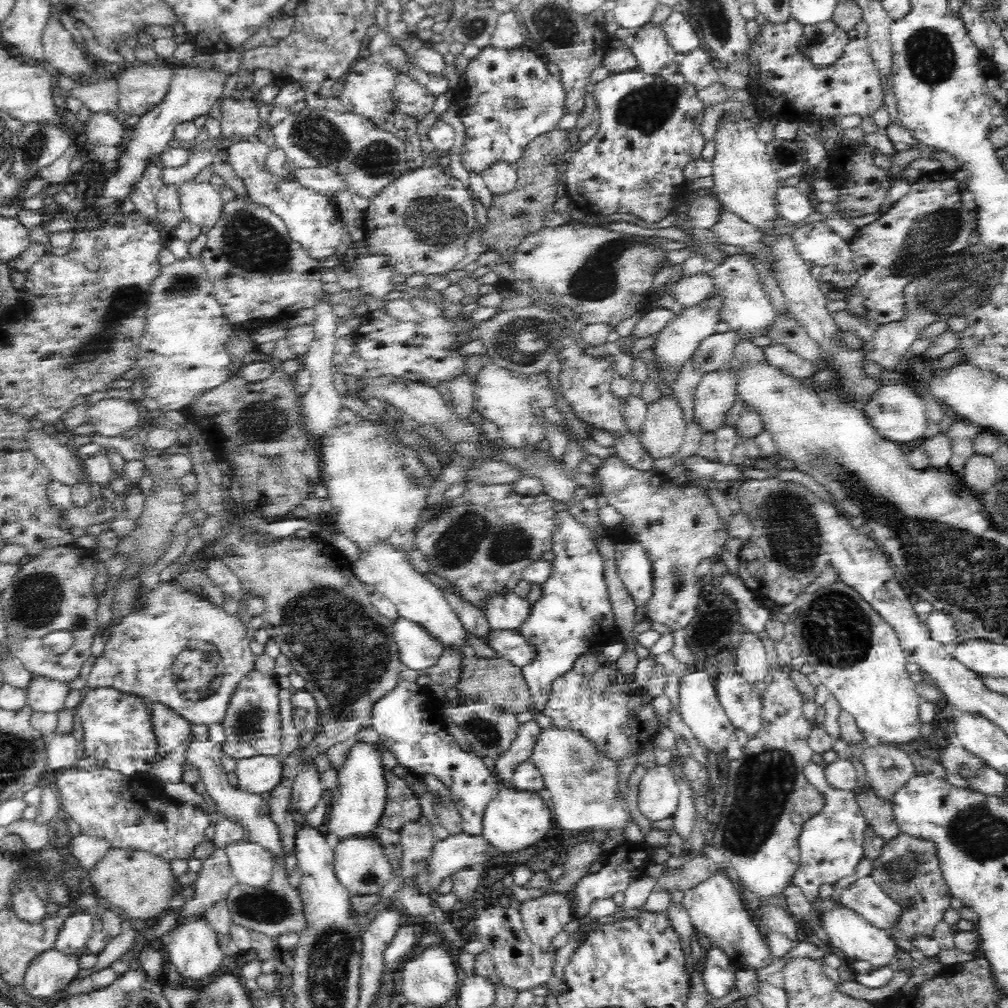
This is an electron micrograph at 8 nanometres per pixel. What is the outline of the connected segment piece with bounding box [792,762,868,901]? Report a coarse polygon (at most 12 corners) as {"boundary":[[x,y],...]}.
{"boundary":[[825,768],[803,774],[825,799],[799,835],[792,882],[812,901],[856,872],[868,825]]}

